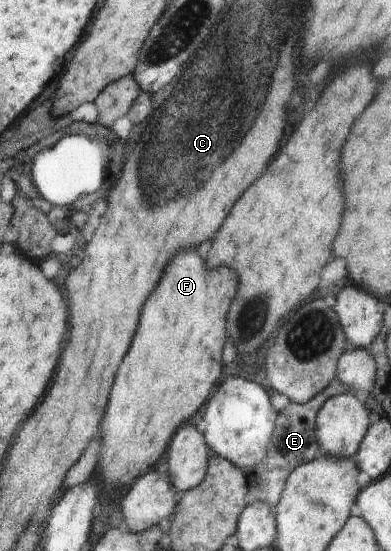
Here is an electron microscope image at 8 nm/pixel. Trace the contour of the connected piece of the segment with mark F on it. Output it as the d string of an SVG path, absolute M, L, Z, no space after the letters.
M212 240L201 244L199 252L183 252L171 268L167 268L167 276L163 276L163 284L155 288L155 296L147 300L147 308L143 308L143 324L139 324L139 336L135 336L135 344L131 344L131 356L123 360L123 368L119 368L119 380L115 380L115 392L111 392L111 408L107 408L107 416L103 418L103 450L101 450L101 470L111 484L133 484L133 480L142 476L159 460L165 452L169 440L175 430L189 420L209 398L213 378L217 374L221 352L227 340L225 320L231 306L231 300L237 292L237 272L233 268L207 268L205 258Z

